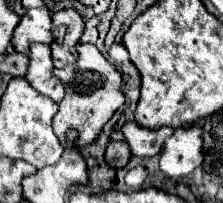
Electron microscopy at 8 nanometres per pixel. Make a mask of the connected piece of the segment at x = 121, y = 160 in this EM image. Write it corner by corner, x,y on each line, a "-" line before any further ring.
109,142
107,152
105,152
105,162
111,168
123,168
131,158
129,146
125,142

